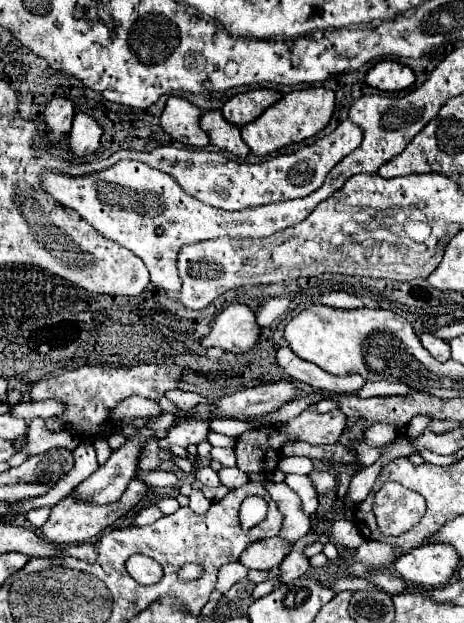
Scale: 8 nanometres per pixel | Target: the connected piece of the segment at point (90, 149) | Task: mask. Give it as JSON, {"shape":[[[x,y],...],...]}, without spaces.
{"shape":[[[75,112],[73,128],[69,132],[69,146],[77,156],[93,154],[99,148],[103,128],[85,112]]]}

